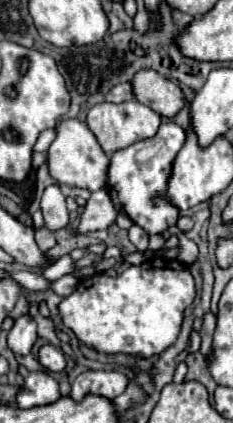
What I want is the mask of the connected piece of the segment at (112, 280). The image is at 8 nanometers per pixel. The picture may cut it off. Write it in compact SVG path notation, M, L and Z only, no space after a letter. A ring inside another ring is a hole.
M153 257L141 265L131 265L117 277L95 273L81 277L77 289L59 303L59 315L79 343L97 353L135 355L149 359L175 343L183 311L195 299L195 281L187 265L177 259Z

